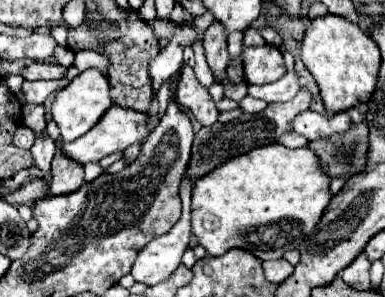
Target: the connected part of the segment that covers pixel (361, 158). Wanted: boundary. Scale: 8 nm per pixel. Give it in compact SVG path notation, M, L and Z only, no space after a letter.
M352 124L342 134L332 134L308 142L308 148L320 158L322 172L330 178L348 180L366 170L368 162L368 124Z

